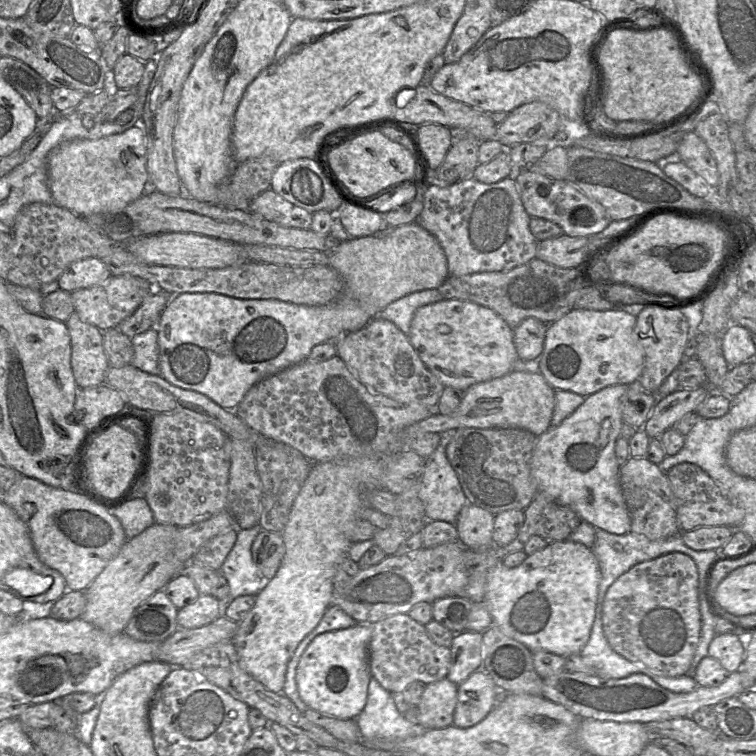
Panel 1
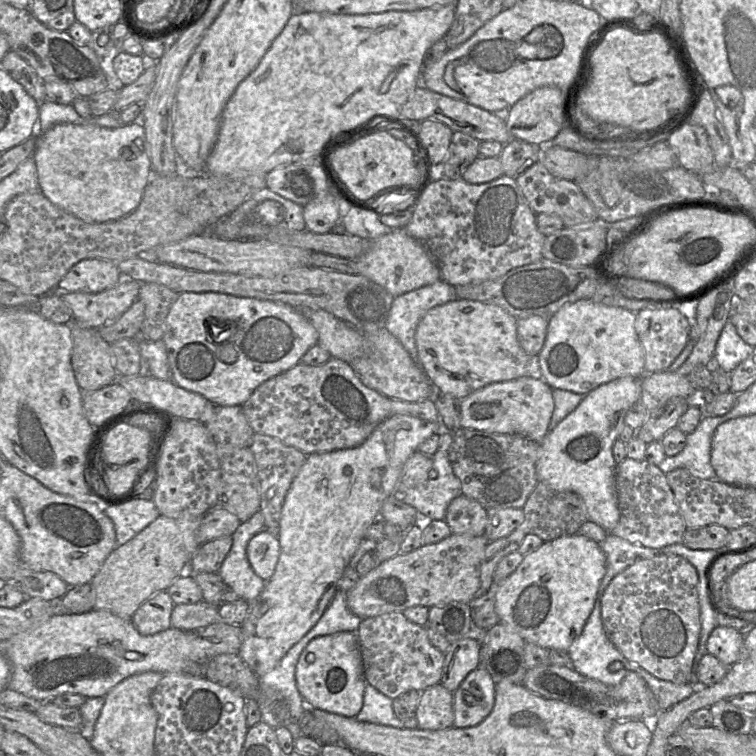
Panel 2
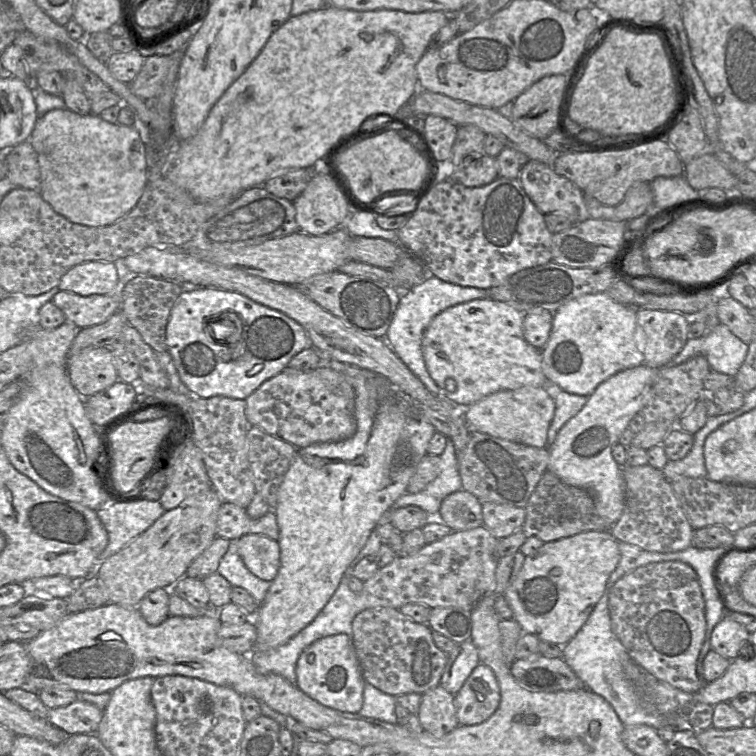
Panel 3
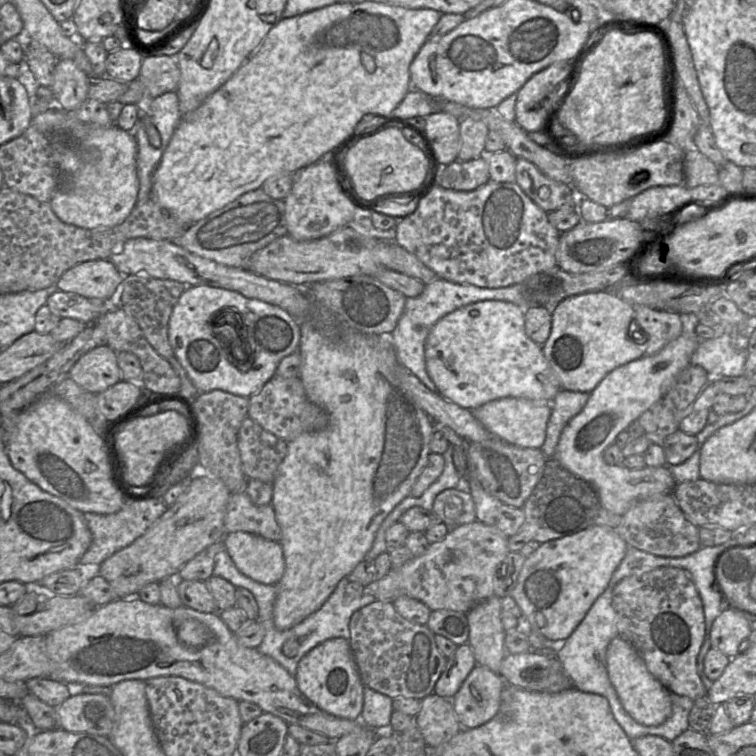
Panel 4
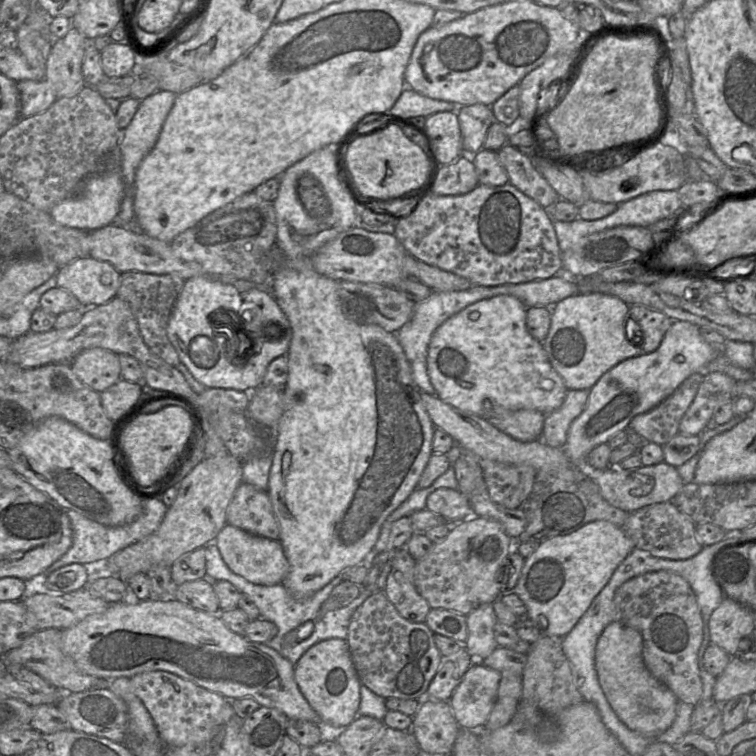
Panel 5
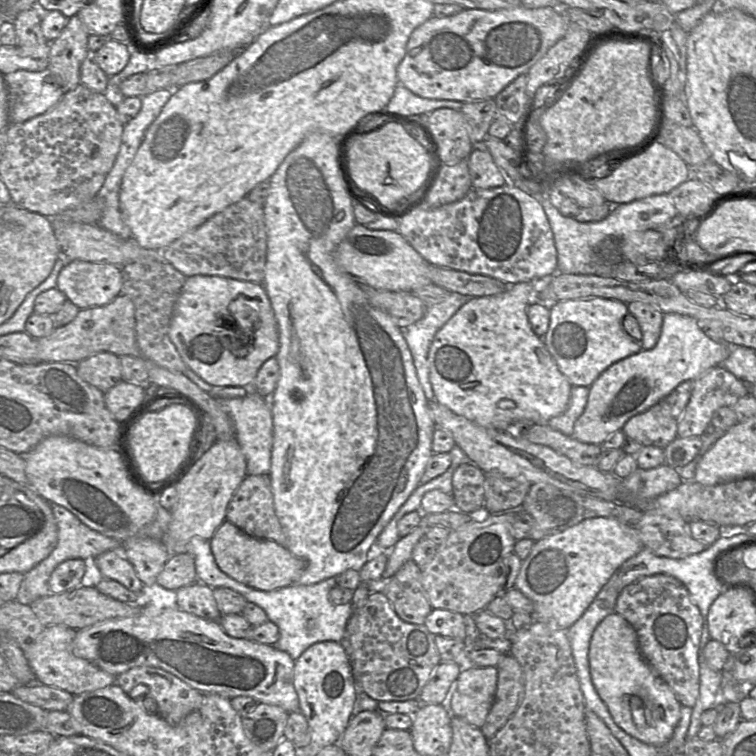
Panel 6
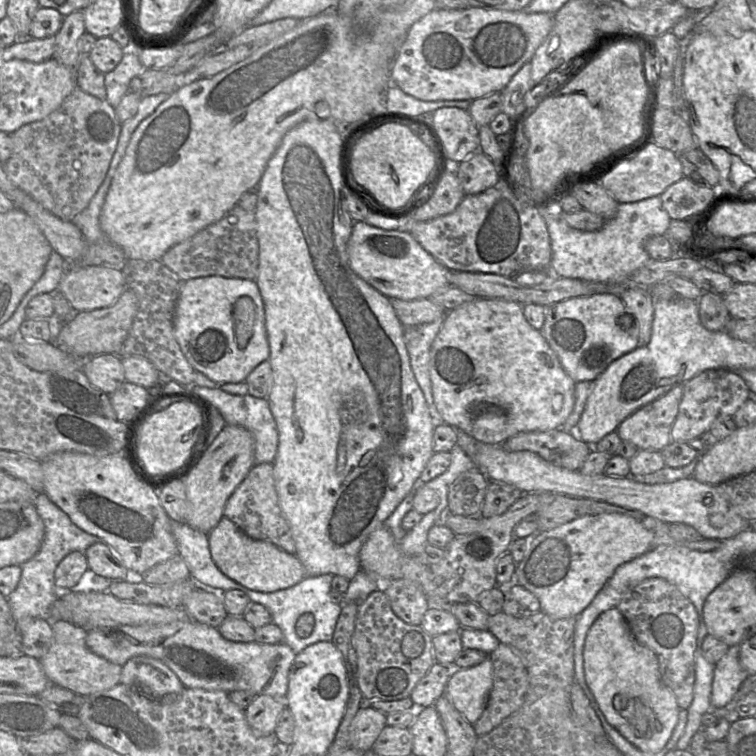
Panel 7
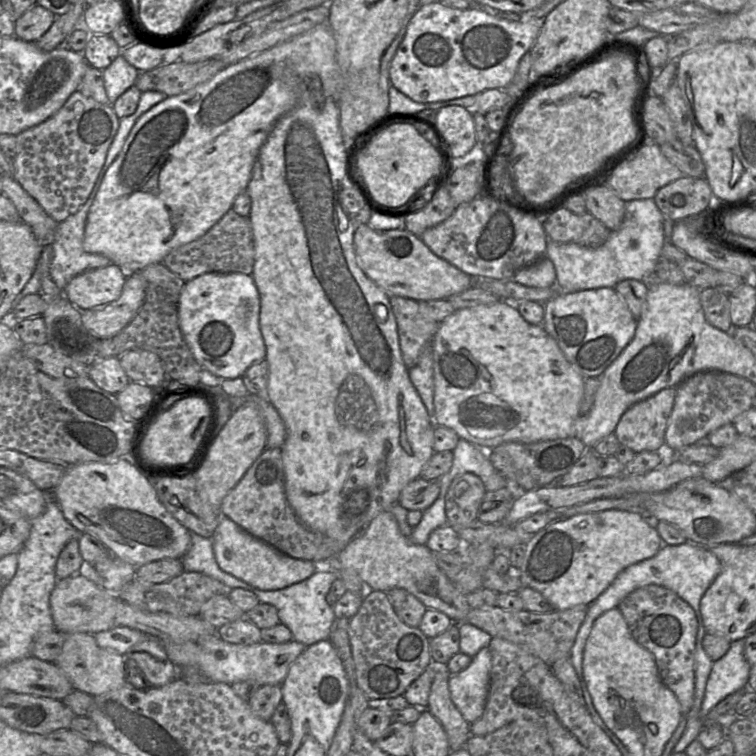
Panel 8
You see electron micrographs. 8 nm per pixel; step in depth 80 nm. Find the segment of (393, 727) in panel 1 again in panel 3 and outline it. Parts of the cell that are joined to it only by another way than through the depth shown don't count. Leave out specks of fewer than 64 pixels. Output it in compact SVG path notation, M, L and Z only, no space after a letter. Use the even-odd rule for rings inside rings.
M365 682L363 688L363 704L359 715L390 724L397 724L395 704L395 696L384 693L370 683Z

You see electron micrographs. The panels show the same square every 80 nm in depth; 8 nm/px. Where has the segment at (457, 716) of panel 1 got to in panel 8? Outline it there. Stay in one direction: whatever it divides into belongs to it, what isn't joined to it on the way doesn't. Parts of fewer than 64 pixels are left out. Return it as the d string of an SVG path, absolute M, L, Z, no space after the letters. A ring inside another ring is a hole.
M484 647L472 657L467 668L449 677L450 698L469 724L478 720L484 712L489 691L490 671L490 649Z

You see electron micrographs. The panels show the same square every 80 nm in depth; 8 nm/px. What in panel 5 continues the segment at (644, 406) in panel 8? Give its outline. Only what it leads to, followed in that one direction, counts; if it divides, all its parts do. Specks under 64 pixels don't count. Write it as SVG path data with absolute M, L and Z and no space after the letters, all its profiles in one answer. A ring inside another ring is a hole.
M696 372L660 404L635 416L628 427L641 435L646 442L663 446L679 433L680 421L694 400L704 378L704 372Z

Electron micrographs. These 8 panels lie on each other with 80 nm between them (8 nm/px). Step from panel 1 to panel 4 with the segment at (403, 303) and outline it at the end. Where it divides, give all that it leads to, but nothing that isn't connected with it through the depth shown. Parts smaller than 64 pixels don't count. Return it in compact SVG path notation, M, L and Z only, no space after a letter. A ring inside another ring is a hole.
M436 279L424 285L423 292L416 297L407 297L401 317L392 333L390 341L395 349L398 362L408 368L432 392L439 390L426 370L425 344L430 329L438 320L468 304L485 300L506 301L526 308L529 304L523 296L521 284L502 288L478 287L470 284L457 284L444 279Z

